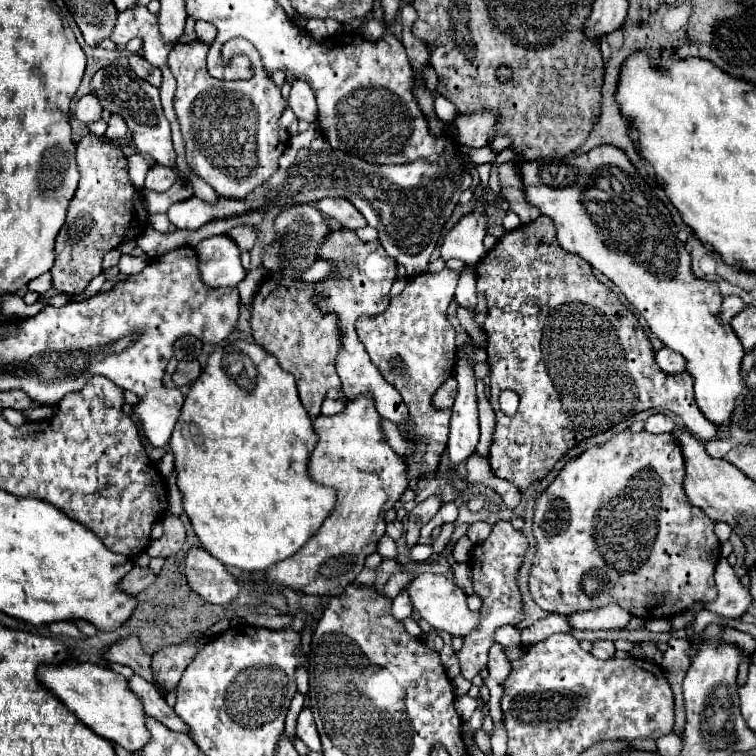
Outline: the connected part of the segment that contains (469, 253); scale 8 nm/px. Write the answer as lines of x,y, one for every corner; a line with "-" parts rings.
472,211
464,215
444,237
444,243
440,247
442,259
462,259
466,265
478,263
484,255
484,235
488,229
488,217
486,213

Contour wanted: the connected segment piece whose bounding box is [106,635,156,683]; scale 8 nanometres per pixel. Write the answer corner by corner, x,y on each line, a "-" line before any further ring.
130,635
118,643
114,643
108,653
106,653
106,659
108,661
114,661
114,663
124,663
128,665
136,675
148,679
150,683
156,683
154,679
154,673
152,673
152,659
144,655
140,643
138,643
138,637
136,635

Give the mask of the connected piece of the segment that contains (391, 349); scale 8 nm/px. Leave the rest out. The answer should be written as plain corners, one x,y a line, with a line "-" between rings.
446,267
440,273
414,275
404,291
390,301
390,307
384,313
362,315
356,323
358,339
364,343
370,361
378,367
382,377
398,389
410,409
410,415
414,415
410,425
418,439
414,439
416,453
406,457
410,479
434,475
448,441
452,411
434,411
430,399
434,391
454,373
456,333
452,323
446,319
446,309
454,299
460,273
462,271
452,271

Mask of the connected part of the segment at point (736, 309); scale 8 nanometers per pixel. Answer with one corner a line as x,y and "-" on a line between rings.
730,295
730,297
724,297
718,317
728,323
728,321
730,321
736,313
740,313
742,309
744,309
744,301
742,301
738,295

